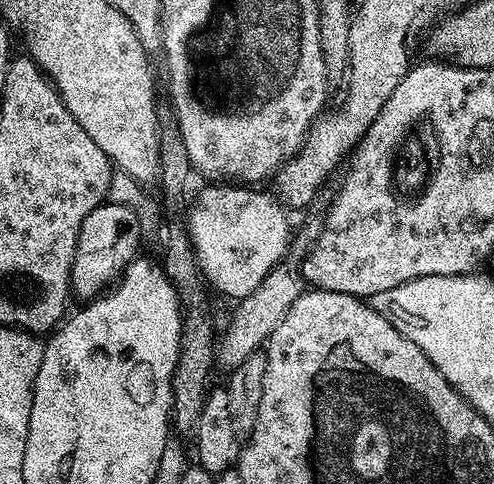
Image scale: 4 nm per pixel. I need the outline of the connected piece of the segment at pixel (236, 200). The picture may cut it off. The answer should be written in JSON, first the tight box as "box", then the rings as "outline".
{"box":[185,185,293,301],"outline":[[[207,185],[196,197],[195,204],[190,204],[190,209],[185,226],[198,260],[198,269],[211,287],[217,287],[221,294],[228,295],[232,301],[248,297],[265,281],[273,268],[288,258],[287,246],[290,248],[293,243],[293,226],[287,220],[288,212],[284,204],[274,194],[262,195],[259,189],[247,185]]]}

